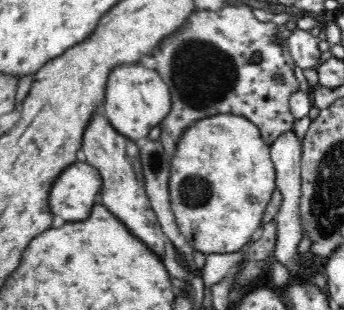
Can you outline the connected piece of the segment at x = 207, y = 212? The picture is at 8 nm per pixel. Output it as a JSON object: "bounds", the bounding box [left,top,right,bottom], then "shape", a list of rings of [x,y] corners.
{"bounds":[169,112,275,256],"shape":[[[224,112],[186,128],[172,156],[169,196],[180,232],[194,250],[205,256],[235,253],[260,233],[264,206],[275,190],[275,170],[270,158],[270,146],[262,139],[260,129],[245,116]]]}

